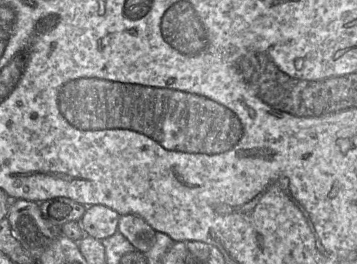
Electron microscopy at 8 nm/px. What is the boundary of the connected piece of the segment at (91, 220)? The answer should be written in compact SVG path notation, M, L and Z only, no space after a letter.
M93 205L86 209L80 225L83 235L103 240L118 231L120 214L104 205Z

